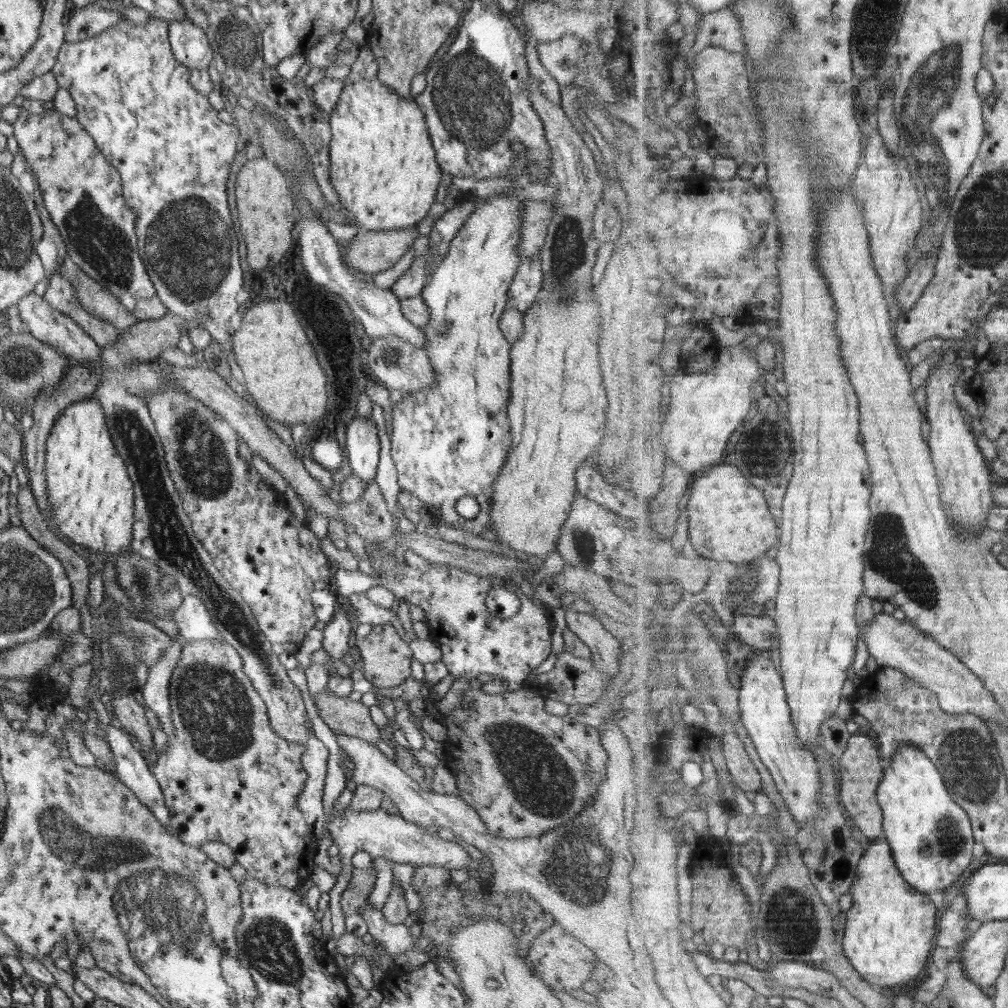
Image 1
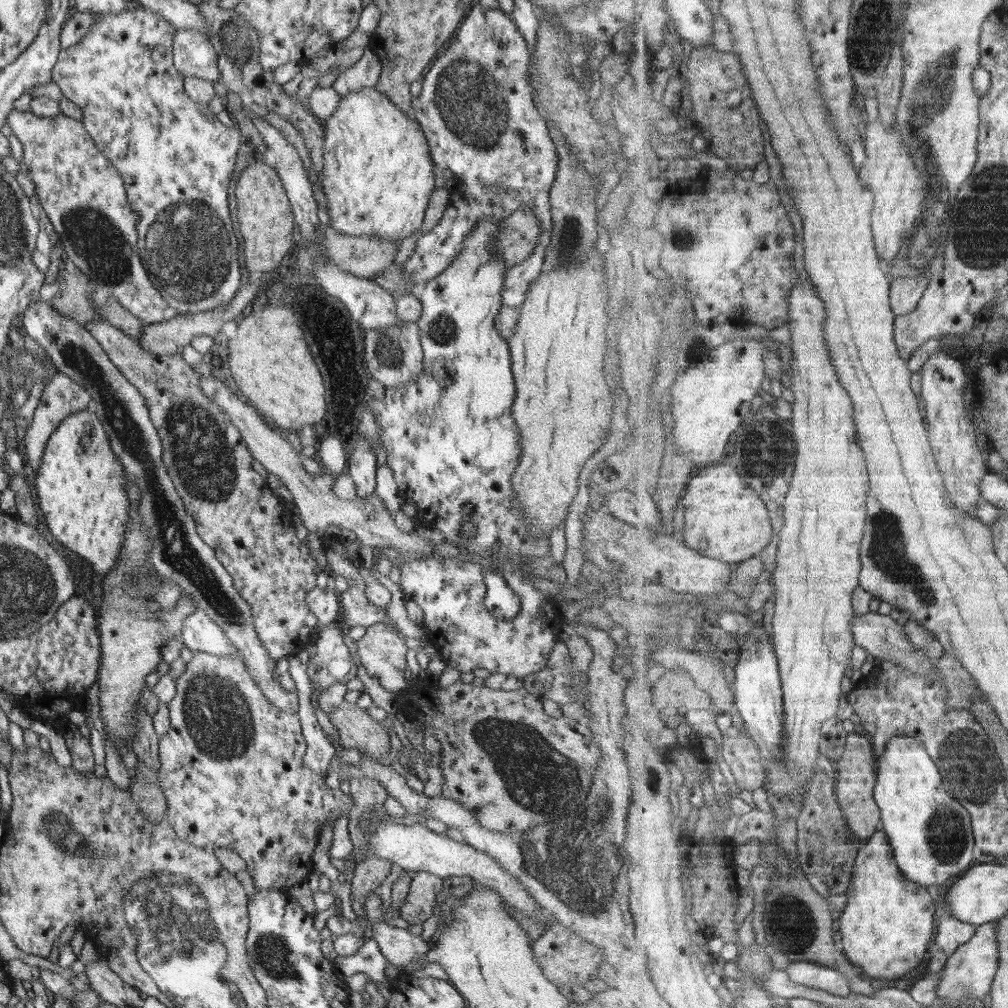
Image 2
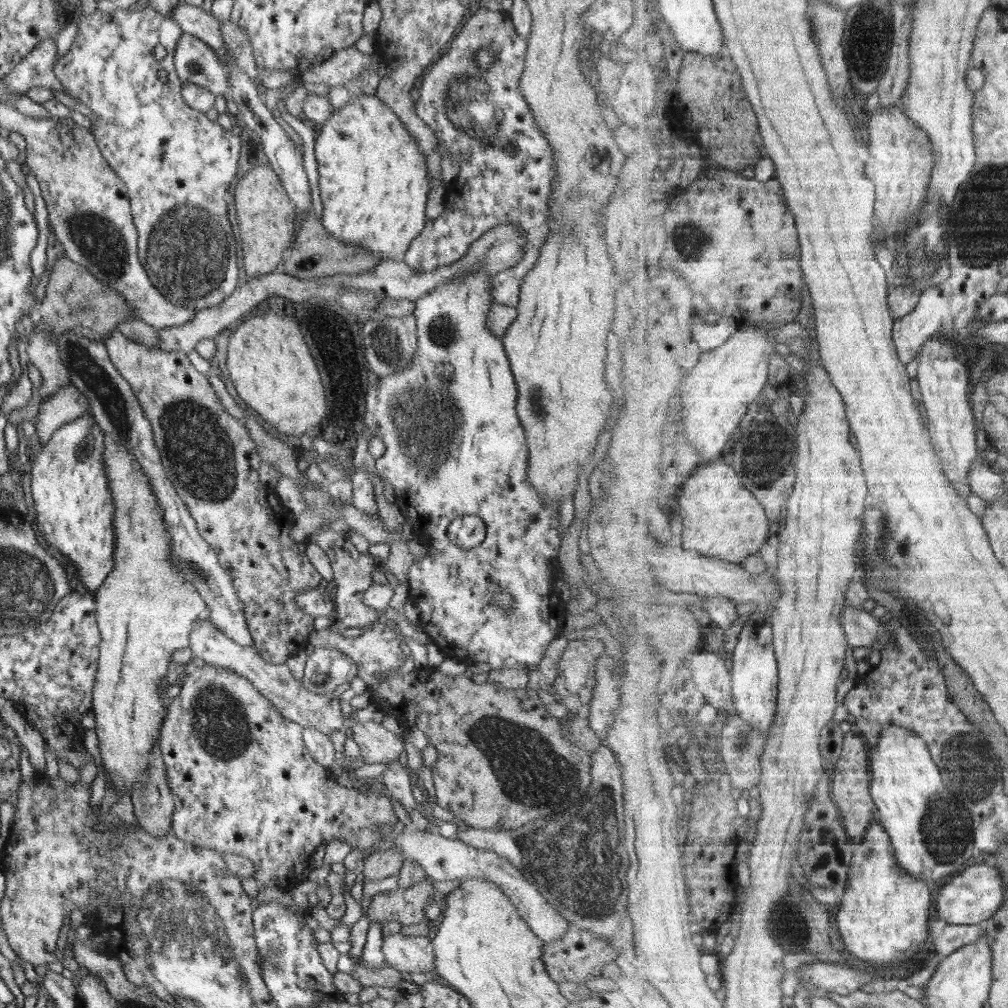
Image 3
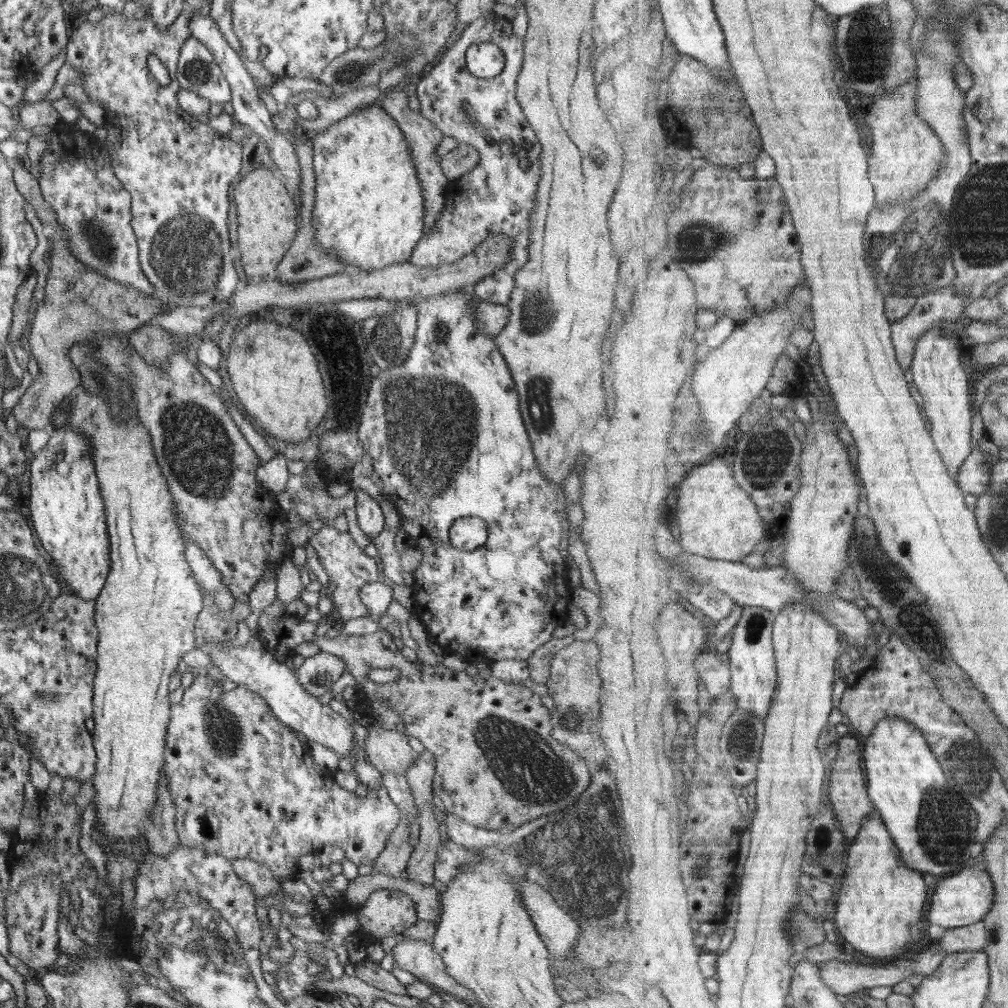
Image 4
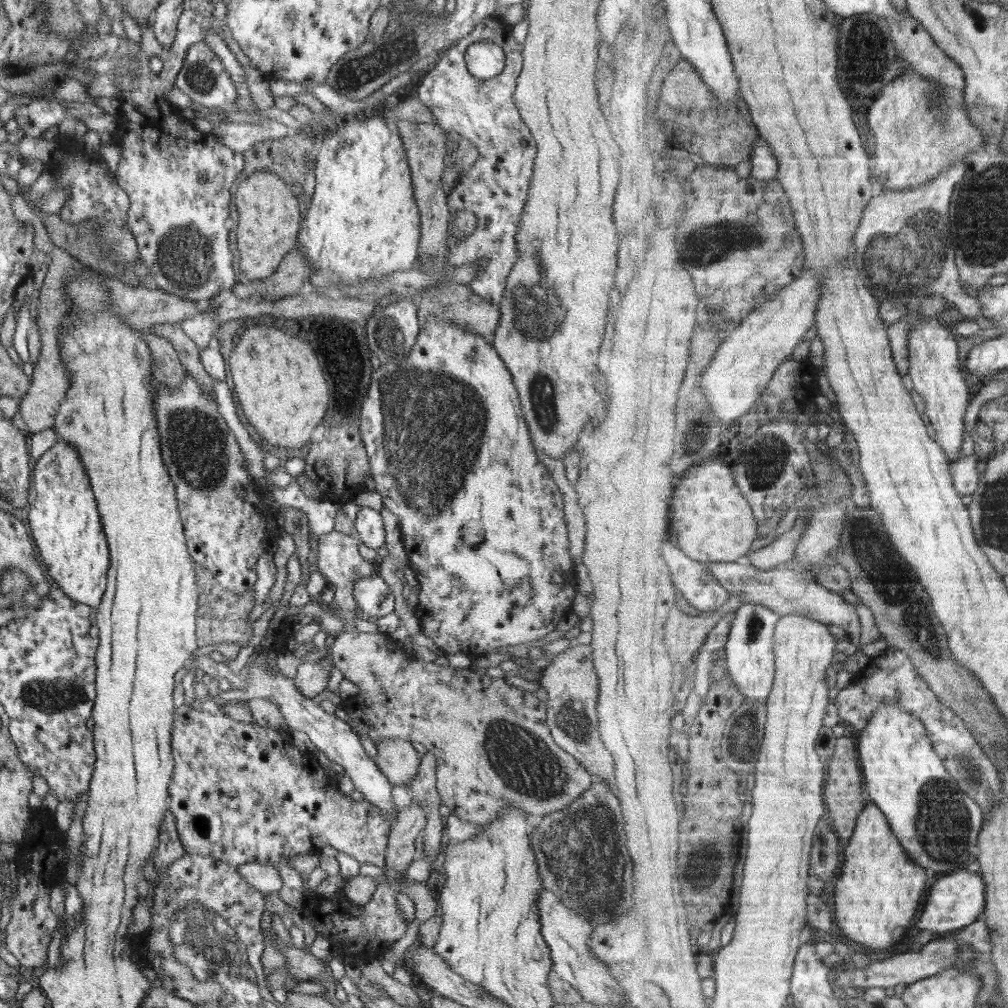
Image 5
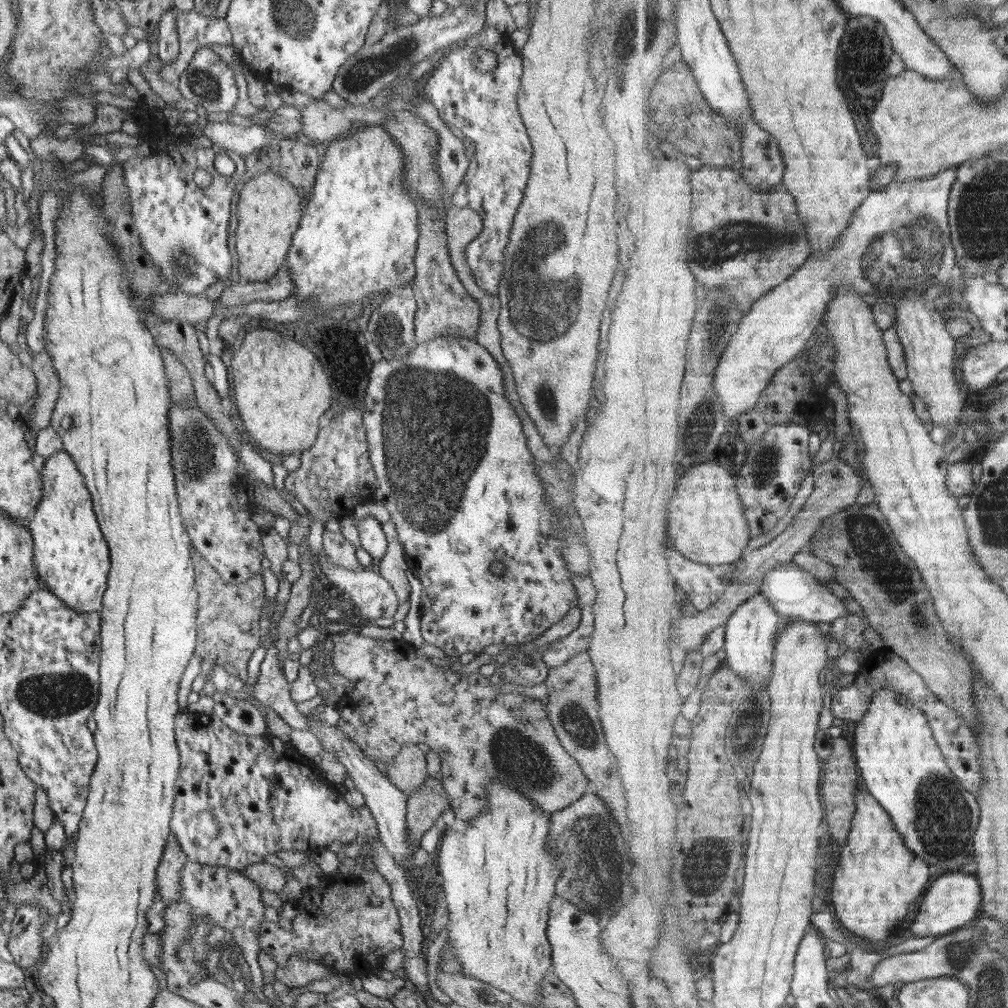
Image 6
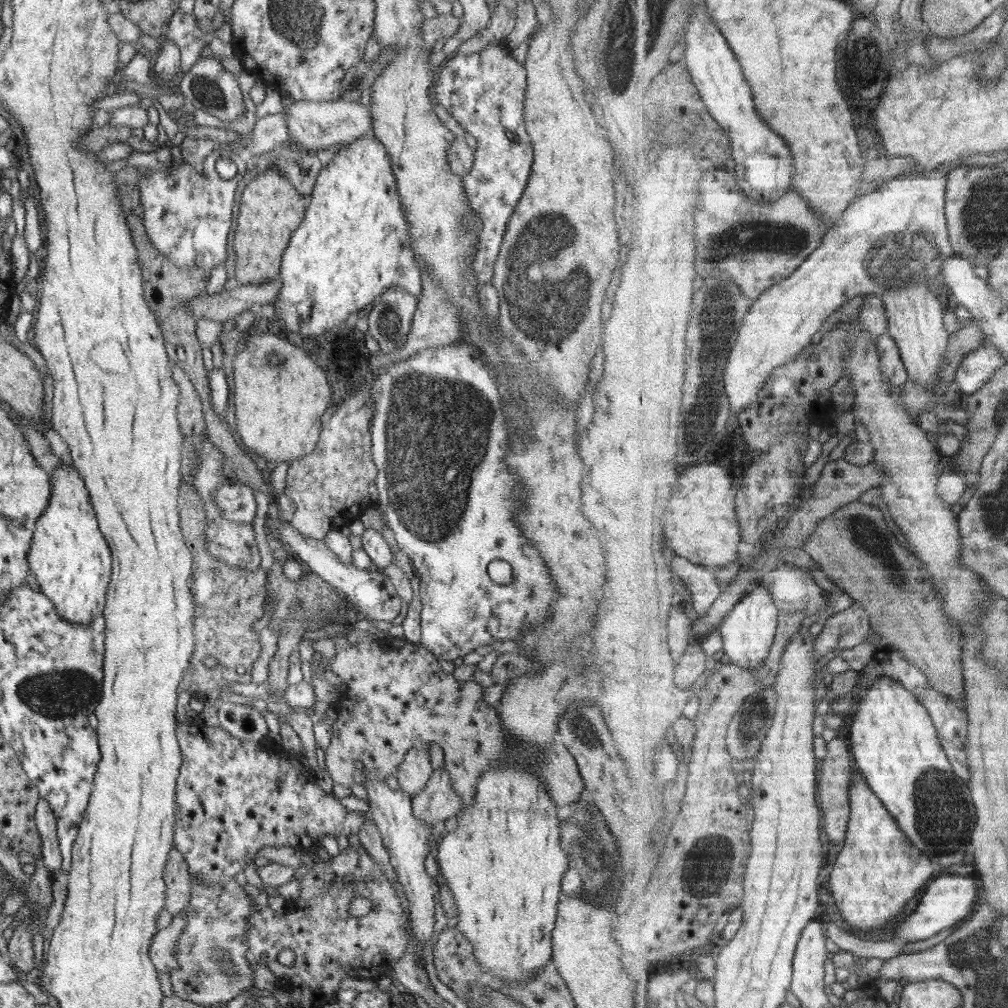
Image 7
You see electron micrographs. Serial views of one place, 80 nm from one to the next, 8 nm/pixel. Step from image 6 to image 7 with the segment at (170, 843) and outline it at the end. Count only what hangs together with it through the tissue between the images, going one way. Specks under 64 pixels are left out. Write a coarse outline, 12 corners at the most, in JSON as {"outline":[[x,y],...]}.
{"outline":[[172,846],[163,868],[164,908],[173,916],[189,900],[183,856]]}

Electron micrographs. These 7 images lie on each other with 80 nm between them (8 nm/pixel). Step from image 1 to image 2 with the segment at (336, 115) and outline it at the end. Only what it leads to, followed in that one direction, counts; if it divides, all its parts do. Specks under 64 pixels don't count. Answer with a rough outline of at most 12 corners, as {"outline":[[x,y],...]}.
{"outline":[[374,87],[323,120],[329,227],[399,244],[434,187],[420,124]]}

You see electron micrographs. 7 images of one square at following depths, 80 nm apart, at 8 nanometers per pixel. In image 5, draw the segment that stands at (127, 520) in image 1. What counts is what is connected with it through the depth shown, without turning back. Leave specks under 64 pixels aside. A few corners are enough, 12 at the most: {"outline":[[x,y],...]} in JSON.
{"outline":[[57,437],[27,520],[65,598],[96,608],[109,559],[86,470]]}

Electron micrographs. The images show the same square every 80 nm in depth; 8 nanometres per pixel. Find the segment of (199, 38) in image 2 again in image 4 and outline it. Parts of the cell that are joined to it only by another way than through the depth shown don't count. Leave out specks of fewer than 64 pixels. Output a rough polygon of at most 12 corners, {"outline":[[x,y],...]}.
{"outline":[[196,38],[179,47],[176,79],[209,104],[227,107],[230,88]]}

